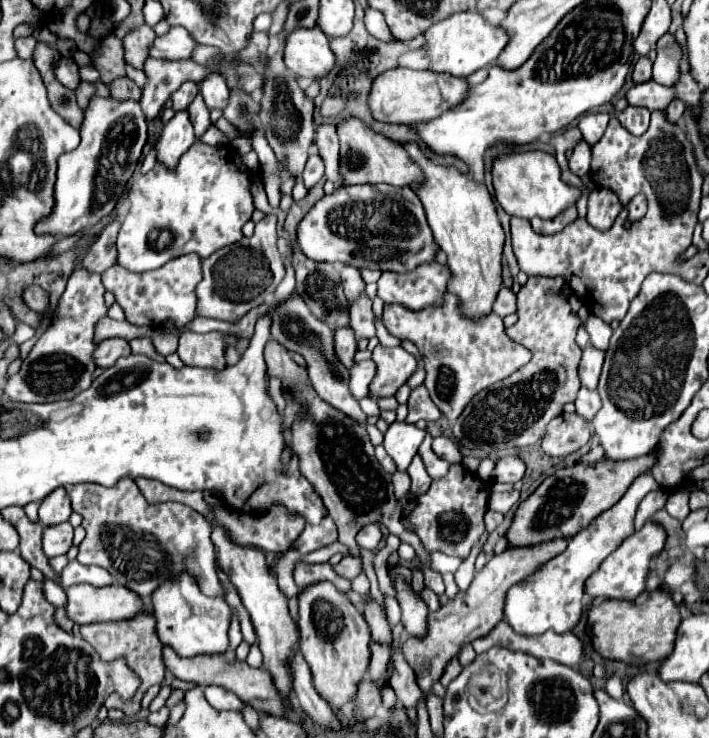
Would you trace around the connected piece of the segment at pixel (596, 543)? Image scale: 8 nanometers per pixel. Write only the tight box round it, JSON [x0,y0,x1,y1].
[505,473,661,635]

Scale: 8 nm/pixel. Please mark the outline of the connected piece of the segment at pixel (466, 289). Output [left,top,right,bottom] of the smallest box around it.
[407,143,505,319]

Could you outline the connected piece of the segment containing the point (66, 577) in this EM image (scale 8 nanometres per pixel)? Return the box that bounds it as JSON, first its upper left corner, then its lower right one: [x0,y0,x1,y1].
[61,561,115,589]

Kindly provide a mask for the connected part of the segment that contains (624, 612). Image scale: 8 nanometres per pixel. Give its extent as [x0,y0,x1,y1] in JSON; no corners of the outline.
[589,589,681,663]

